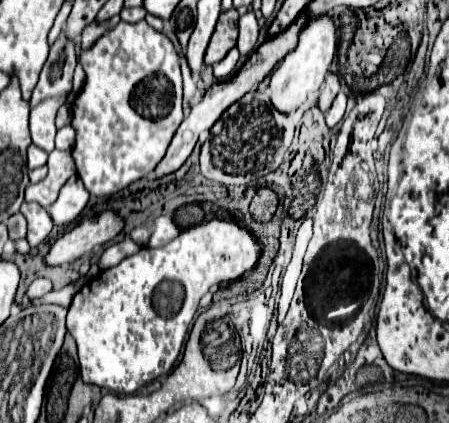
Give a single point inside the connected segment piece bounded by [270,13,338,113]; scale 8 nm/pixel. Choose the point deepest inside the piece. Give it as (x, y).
(302, 71)

